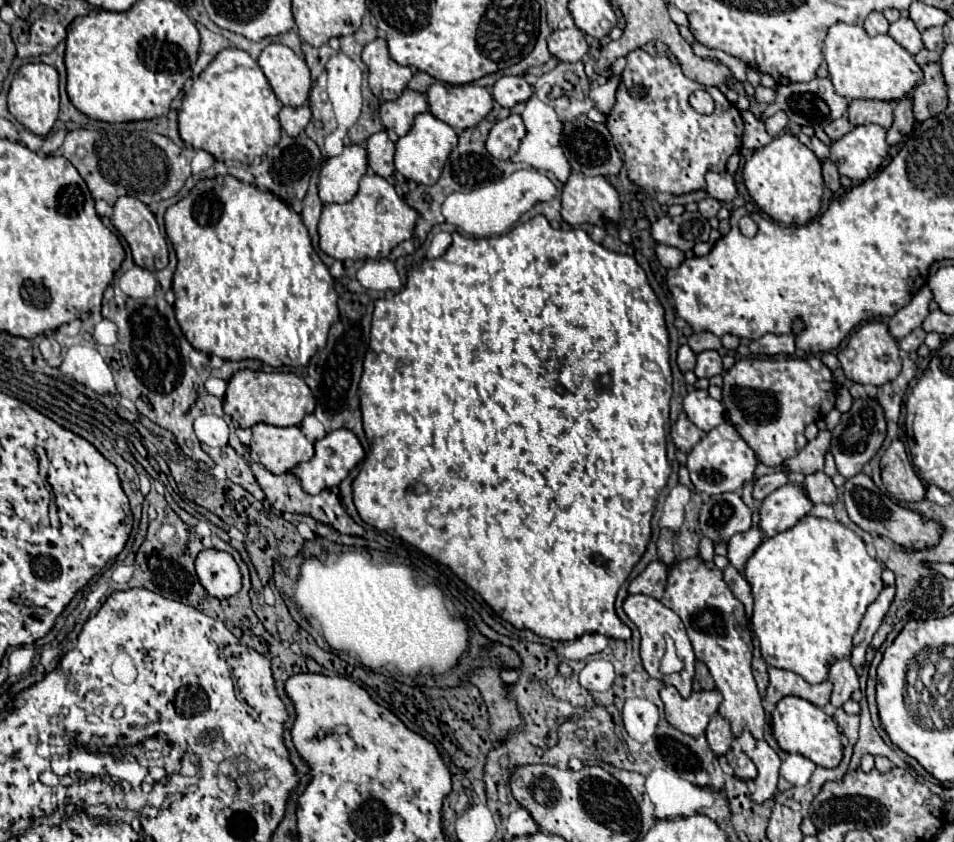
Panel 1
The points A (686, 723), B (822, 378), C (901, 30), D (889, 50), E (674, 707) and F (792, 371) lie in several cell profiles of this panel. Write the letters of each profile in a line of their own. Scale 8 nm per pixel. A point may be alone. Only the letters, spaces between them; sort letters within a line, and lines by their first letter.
A E
B F
C
D

